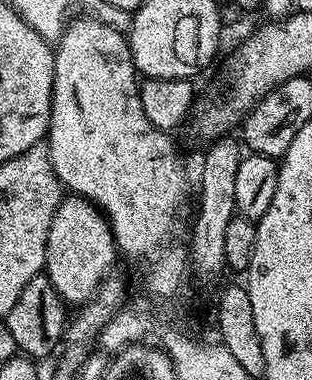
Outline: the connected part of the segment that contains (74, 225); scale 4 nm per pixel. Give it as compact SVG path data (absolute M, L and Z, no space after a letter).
M69 194L61 198L54 213L54 221L50 221L50 233L46 237L44 271L65 304L87 303L111 272L108 270L115 259L118 259L118 252L112 227L100 208L81 195Z

